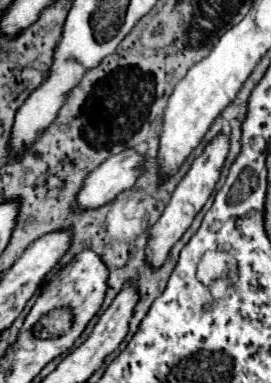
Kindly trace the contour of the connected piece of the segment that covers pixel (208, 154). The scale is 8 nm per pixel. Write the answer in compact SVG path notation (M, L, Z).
M219 132L205 148L203 152L193 160L189 172L183 176L183 180L177 184L173 196L171 196L171 202L167 204L163 216L159 218L159 222L151 228L151 234L149 234L149 248L153 252L153 258L151 258L151 264L157 268L165 262L169 250L173 248L173 244L183 236L183 232L189 228L191 220L195 218L195 214L203 208L203 204L207 202L207 198L211 196L217 180L219 180L219 174L221 174L221 168L227 160L227 154L229 154L229 134L225 132Z

